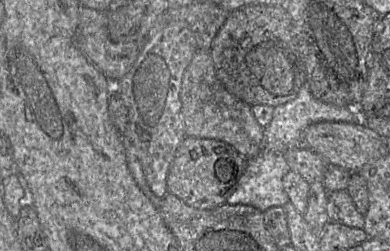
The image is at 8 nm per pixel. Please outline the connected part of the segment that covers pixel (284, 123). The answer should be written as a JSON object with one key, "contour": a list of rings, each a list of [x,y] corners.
{"contour":[[[306,82],[295,99],[274,107],[273,118],[264,128],[263,149],[255,158],[248,159],[246,171],[238,189],[228,199],[228,204],[251,205],[263,212],[275,206],[284,206],[290,199],[283,187],[283,177],[291,169],[285,153],[302,145],[302,134],[311,124],[317,122],[362,123],[359,107],[339,107],[316,99]]]}

